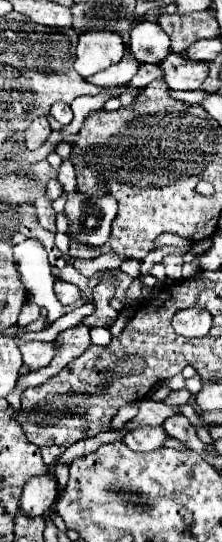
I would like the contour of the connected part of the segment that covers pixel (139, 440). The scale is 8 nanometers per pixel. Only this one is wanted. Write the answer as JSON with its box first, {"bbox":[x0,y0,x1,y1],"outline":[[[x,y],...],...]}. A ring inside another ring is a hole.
{"bbox":[123,426,169,452],"outline":[[[157,426],[157,428],[137,428],[137,430],[129,432],[129,434],[123,438],[123,442],[125,442],[131,450],[139,450],[139,452],[155,450],[155,448],[163,446],[165,440],[169,440],[169,434],[165,434],[163,426]]]}

